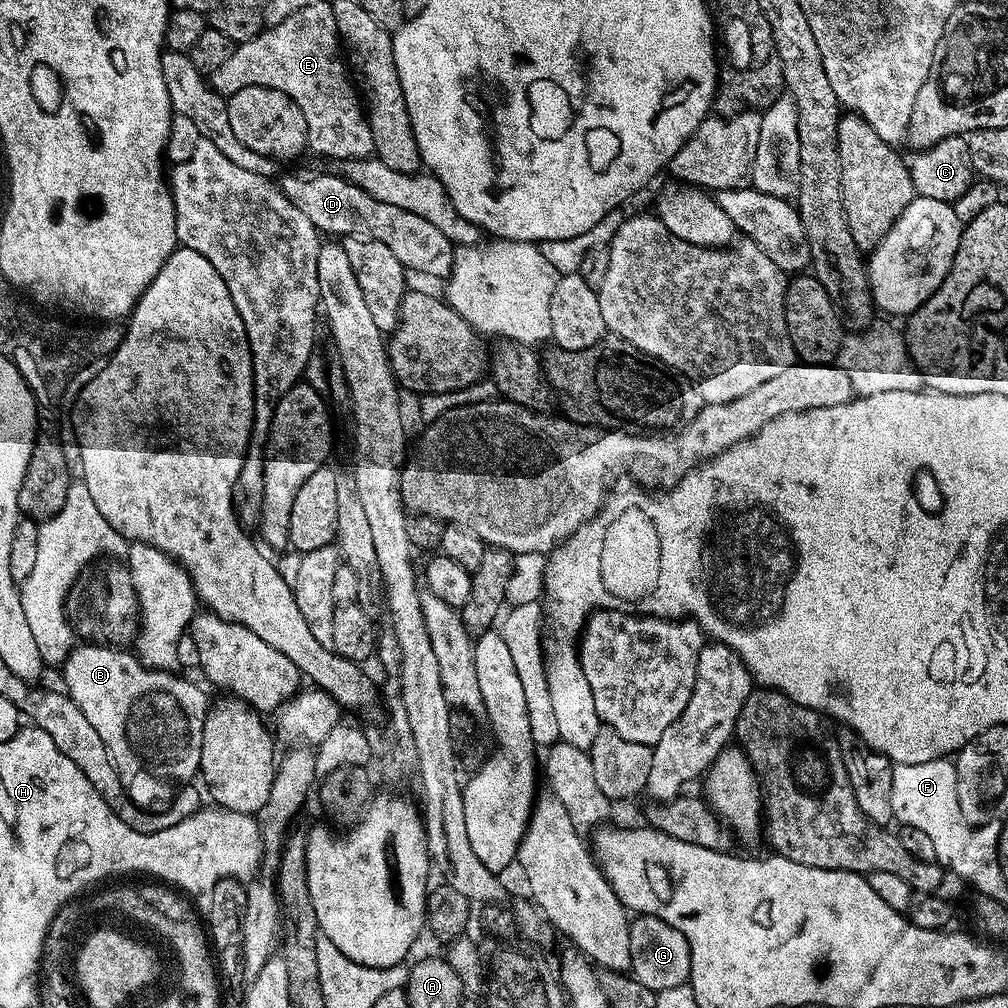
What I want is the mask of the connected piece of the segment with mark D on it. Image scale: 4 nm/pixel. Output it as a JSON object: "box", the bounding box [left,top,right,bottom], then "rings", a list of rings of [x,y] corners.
{"box":[278,168,456,278],"rings":[[[300,168],[297,172],[288,172],[284,177],[282,176],[278,180],[280,192],[286,194],[286,198],[294,202],[294,206],[298,206],[298,210],[302,210],[306,218],[310,218],[317,232],[321,234],[329,232],[332,235],[329,237],[332,238],[353,236],[382,242],[382,246],[390,246],[394,258],[398,258],[398,262],[402,262],[402,266],[409,273],[421,272],[424,276],[446,278],[452,272],[456,248],[450,242],[450,238],[442,234],[442,230],[434,227],[434,222],[426,222],[426,218],[418,218],[418,214],[410,214],[410,210],[402,210],[402,206],[390,206],[390,202],[378,202],[378,198],[370,198],[366,190],[362,190],[351,180],[335,176],[332,172],[315,172],[312,168]]]}

